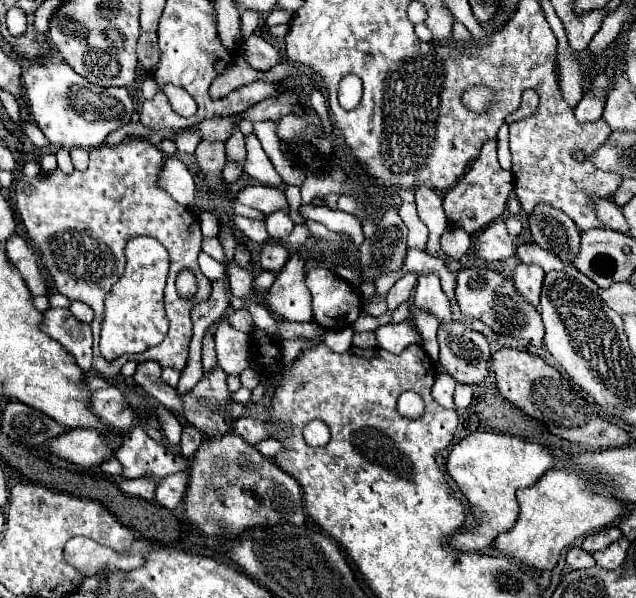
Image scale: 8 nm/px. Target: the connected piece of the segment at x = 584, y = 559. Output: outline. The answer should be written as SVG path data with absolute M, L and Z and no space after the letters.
M572 548L572 550L568 550L568 554L566 554L566 564L568 564L568 566L572 566L574 570L596 566L596 562L594 562L592 554L584 552L582 548Z

